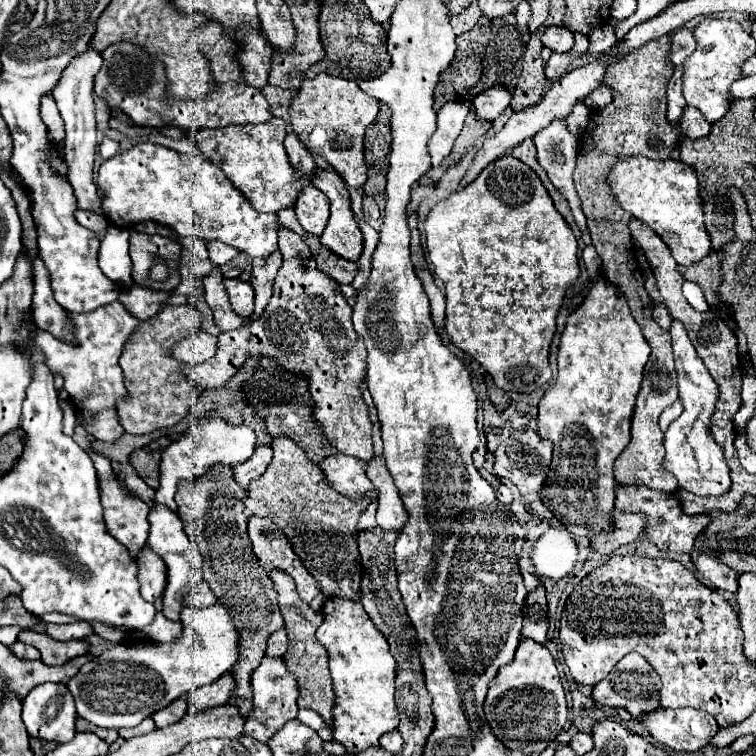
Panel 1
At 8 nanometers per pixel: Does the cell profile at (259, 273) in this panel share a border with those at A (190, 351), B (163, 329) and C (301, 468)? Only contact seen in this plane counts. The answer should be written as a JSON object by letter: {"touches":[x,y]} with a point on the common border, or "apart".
{"A":"apart","B":"apart","C":"apart"}

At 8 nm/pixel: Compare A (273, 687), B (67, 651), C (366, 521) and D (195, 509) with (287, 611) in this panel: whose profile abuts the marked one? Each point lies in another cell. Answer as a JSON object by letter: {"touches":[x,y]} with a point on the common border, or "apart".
{"A":{"touches":[296,680]},"B":"apart","C":"apart","D":{"touches":[276,598]}}

